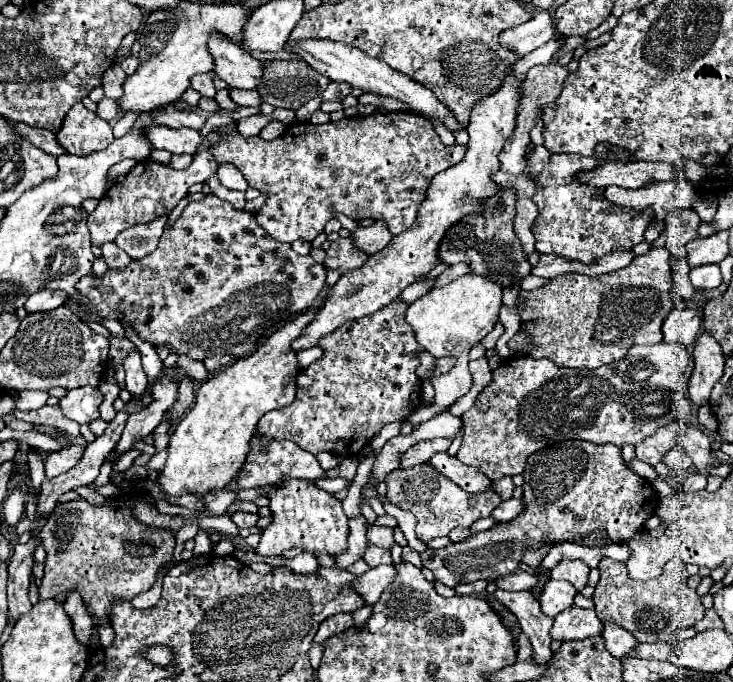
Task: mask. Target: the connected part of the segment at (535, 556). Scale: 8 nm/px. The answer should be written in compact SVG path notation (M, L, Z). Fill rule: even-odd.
M544 544L544 548L538 548L538 550L528 550L524 556L522 556L522 560L524 560L524 564L528 564L528 566L536 566L538 562L542 562L544 558L546 558L546 554L550 552L550 548L552 548L554 544Z

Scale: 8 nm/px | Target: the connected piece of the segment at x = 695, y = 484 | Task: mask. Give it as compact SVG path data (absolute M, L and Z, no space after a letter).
M688 476L682 486L684 492L698 492L704 488L706 488L706 476Z

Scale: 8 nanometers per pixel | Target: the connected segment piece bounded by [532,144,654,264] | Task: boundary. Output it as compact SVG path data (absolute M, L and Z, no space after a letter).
M606 144L596 146L596 156L580 156L580 154L554 154L548 164L536 176L536 186L540 188L534 194L534 204L538 206L538 218L534 220L532 234L536 238L536 250L540 254L556 254L568 260L580 260L584 264L594 262L596 258L614 252L614 250L632 250L636 244L644 240L644 232L648 224L654 220L652 208L634 210L626 206L618 206L606 200L604 192L600 192L592 184L584 184L578 180L578 174L592 172L600 164L600 158L610 154L610 160L628 164L632 162L632 152L624 152L624 148L608 148Z

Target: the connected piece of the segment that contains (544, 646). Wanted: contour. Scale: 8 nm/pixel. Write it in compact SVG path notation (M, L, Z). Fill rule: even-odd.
M496 590L494 596L518 618L520 628L528 634L534 650L532 658L536 658L540 664L548 662L552 658L550 628L554 618L548 618L544 616L544 612L540 612L538 600L528 590L520 590L520 592Z

